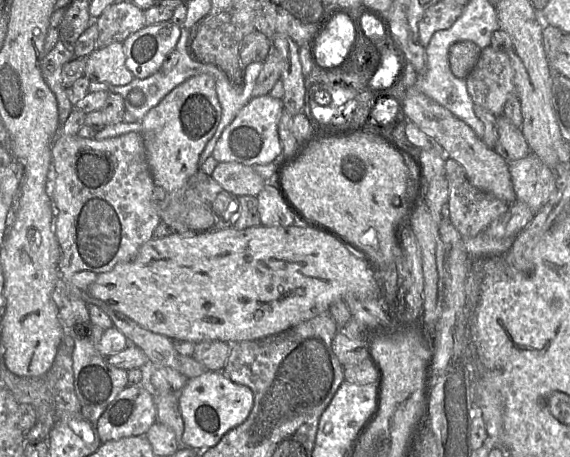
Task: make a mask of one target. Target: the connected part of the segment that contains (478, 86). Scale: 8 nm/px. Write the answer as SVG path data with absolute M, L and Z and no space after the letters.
M485 47L466 84L475 104L495 116L502 115L507 99L515 93L514 71L507 52Z

